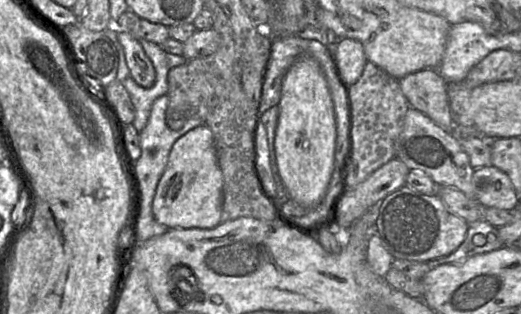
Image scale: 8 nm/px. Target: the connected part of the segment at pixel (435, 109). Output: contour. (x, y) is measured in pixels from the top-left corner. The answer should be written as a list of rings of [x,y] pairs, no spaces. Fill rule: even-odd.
[[[424,69],[398,80],[410,106],[417,109],[442,129],[454,129],[447,95],[447,84],[435,69]]]

